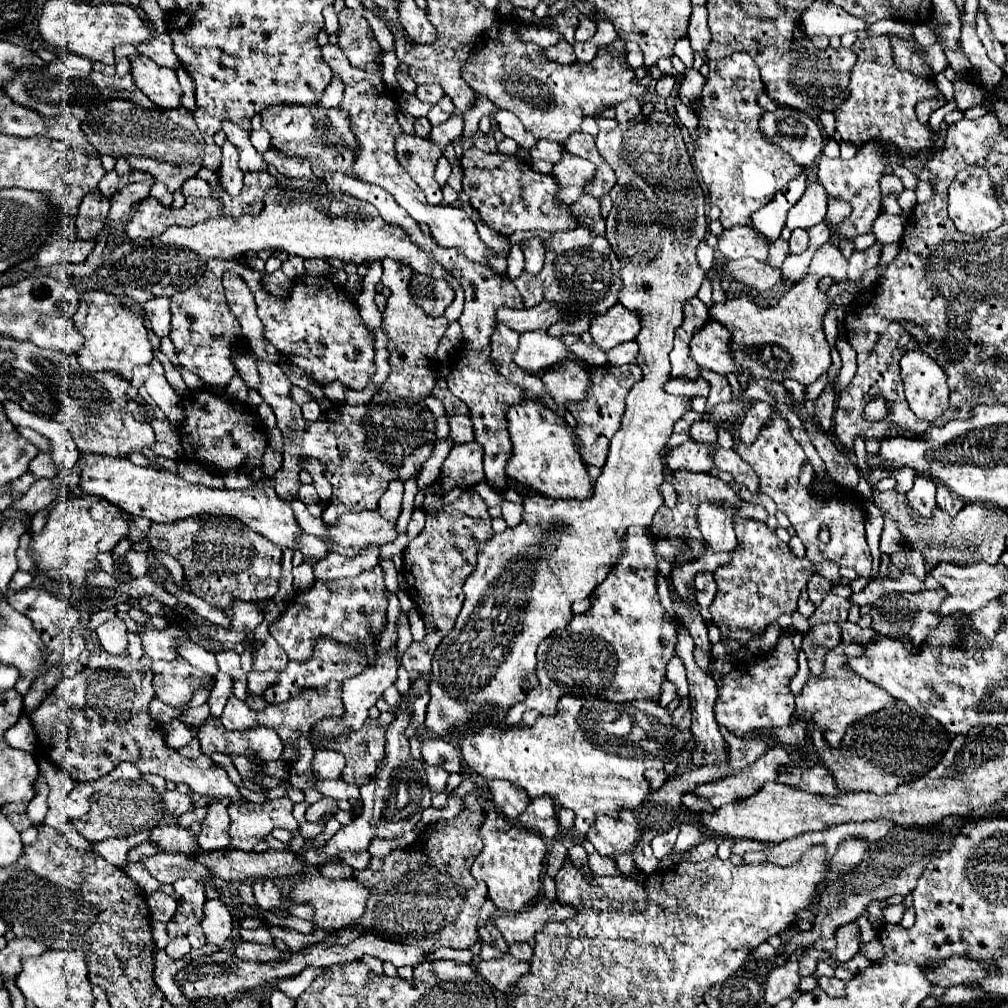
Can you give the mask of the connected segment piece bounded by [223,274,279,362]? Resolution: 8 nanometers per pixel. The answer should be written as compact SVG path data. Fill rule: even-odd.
M225 274L223 288L225 288L225 298L231 306L231 312L239 318L239 324L243 326L243 334L249 338L251 350L261 360L279 362L279 352L269 342L263 342L261 322L259 322L259 316L255 310L255 300L253 300L253 294L249 292L247 284L243 284L237 274Z

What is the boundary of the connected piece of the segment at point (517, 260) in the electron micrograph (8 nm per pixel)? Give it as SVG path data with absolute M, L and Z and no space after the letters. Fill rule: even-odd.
M515 244L507 258L507 276L515 280L521 272L523 272L523 250L519 248L519 244Z

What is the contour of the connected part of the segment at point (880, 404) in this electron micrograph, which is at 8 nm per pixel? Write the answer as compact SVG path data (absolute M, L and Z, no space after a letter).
M875 396L875 398L865 406L865 418L879 420L879 418L883 418L885 414L887 414L885 402L883 402L883 398L879 398L879 396Z

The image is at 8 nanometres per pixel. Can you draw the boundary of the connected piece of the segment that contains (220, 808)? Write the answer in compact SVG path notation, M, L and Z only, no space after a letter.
M217 802L209 808L203 824L201 834L197 838L197 844L201 850L211 852L219 848L229 846L229 834L227 834L229 818L227 818L227 802Z

